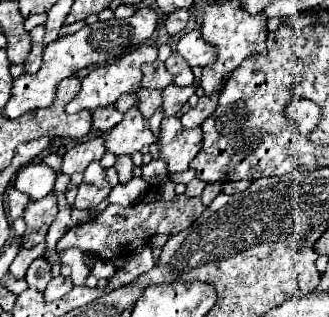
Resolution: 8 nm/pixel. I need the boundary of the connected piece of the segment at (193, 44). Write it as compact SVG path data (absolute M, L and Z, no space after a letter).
M189 31L181 37L177 45L177 53L189 63L189 67L205 67L217 59L217 51L211 43L205 43L205 39L197 31Z

